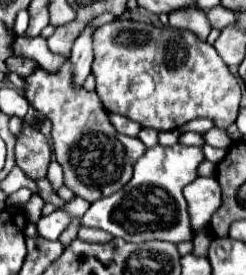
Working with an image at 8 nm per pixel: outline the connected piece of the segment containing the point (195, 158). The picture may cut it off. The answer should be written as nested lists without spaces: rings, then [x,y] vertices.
[[[174,144],[174,146],[154,146],[154,148],[146,150],[144,158],[140,158],[136,162],[134,176],[128,182],[128,186],[124,186],[124,190],[118,190],[116,194],[112,194],[108,198],[100,198],[98,202],[94,202],[88,208],[88,212],[82,216],[80,226],[106,230],[116,238],[124,238],[126,242],[166,240],[166,242],[178,244],[182,240],[192,240],[194,232],[192,232],[190,222],[188,222],[188,212],[186,212],[186,202],[184,202],[184,196],[182,196],[182,188],[196,178],[196,168],[202,160],[204,160],[204,154],[198,146]]]

